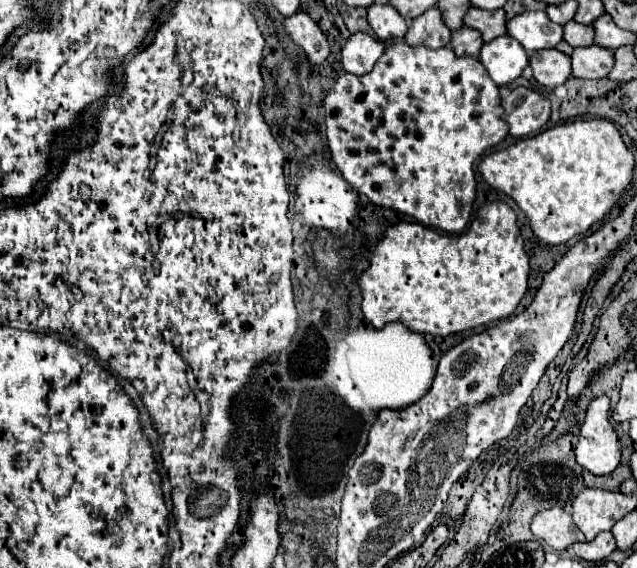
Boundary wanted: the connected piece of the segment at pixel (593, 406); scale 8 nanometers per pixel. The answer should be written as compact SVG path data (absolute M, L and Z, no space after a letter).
M593 398L575 444L577 462L591 474L605 476L619 466L621 446L609 422L609 398Z

